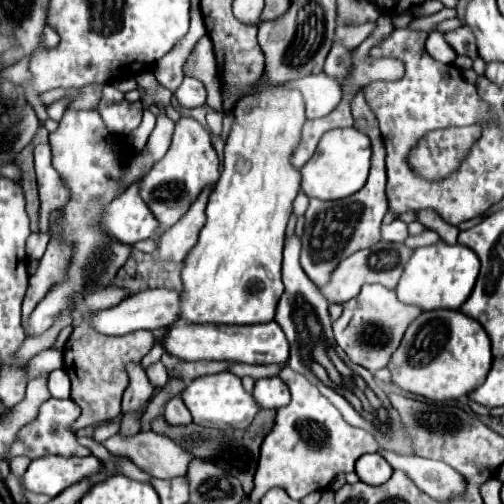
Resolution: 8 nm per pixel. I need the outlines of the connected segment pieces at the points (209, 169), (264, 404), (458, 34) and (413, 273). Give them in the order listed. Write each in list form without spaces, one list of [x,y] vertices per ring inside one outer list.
[[[180,117],[180,121],[174,127],[170,149],[160,161],[154,163],[154,167],[140,183],[142,199],[148,201],[152,213],[160,221],[160,231],[152,239],[158,239],[164,229],[172,227],[190,209],[200,191],[208,183],[216,183],[218,177],[220,177],[220,161],[212,147],[210,133],[196,119]]]
[[[280,377],[258,379],[254,387],[254,399],[262,409],[280,409],[290,403],[290,391]]]
[[[462,25],[460,29],[446,33],[446,41],[454,47],[454,51],[456,51],[458,55],[468,55],[470,59],[476,59],[476,57],[478,57],[476,37],[474,37],[474,33],[472,33],[470,27]]]
[[[442,241],[432,247],[420,247],[414,251],[412,259],[408,261],[398,281],[396,295],[402,303],[416,305],[422,311],[458,309],[472,293],[478,271],[480,271],[480,261],[476,253],[464,245],[446,245]]]

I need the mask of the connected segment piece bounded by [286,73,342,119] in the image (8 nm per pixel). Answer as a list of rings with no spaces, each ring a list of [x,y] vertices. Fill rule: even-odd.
[[[324,73],[308,75],[304,79],[296,79],[296,81],[290,81],[286,85],[302,91],[304,101],[306,101],[306,117],[308,119],[326,117],[342,99],[340,85]]]

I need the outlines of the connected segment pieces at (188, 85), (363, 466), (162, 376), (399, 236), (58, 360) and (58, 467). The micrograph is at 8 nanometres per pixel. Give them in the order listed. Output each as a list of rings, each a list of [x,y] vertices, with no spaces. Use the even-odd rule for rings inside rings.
[[[184,77],[182,85],[174,91],[174,97],[182,107],[202,107],[206,103],[206,89],[198,79]]]
[[[370,453],[356,461],[356,475],[366,485],[382,485],[392,477],[392,467],[380,453]]]
[[[154,363],[152,367],[148,367],[146,375],[148,375],[148,381],[154,387],[154,391],[162,389],[166,385],[166,381],[168,381],[168,373],[166,373],[166,369],[164,369],[162,363]]]
[[[394,219],[390,225],[382,227],[382,241],[402,243],[408,237],[408,225],[400,219]]]
[[[54,348],[41,351],[30,359],[30,369],[28,369],[28,379],[34,379],[44,373],[63,367],[63,352]]]
[[[46,455],[34,459],[24,473],[24,489],[32,493],[42,493],[48,497],[60,495],[72,483],[78,483],[84,477],[90,477],[100,471],[102,461],[94,455],[64,459],[58,455]]]

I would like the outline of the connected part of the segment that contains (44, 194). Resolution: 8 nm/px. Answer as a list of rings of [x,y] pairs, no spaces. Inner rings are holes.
[[[38,145],[34,149],[36,177],[38,177],[38,195],[40,195],[40,231],[48,231],[48,215],[68,201],[68,189],[64,189],[62,179],[56,175],[50,163],[50,145]]]

